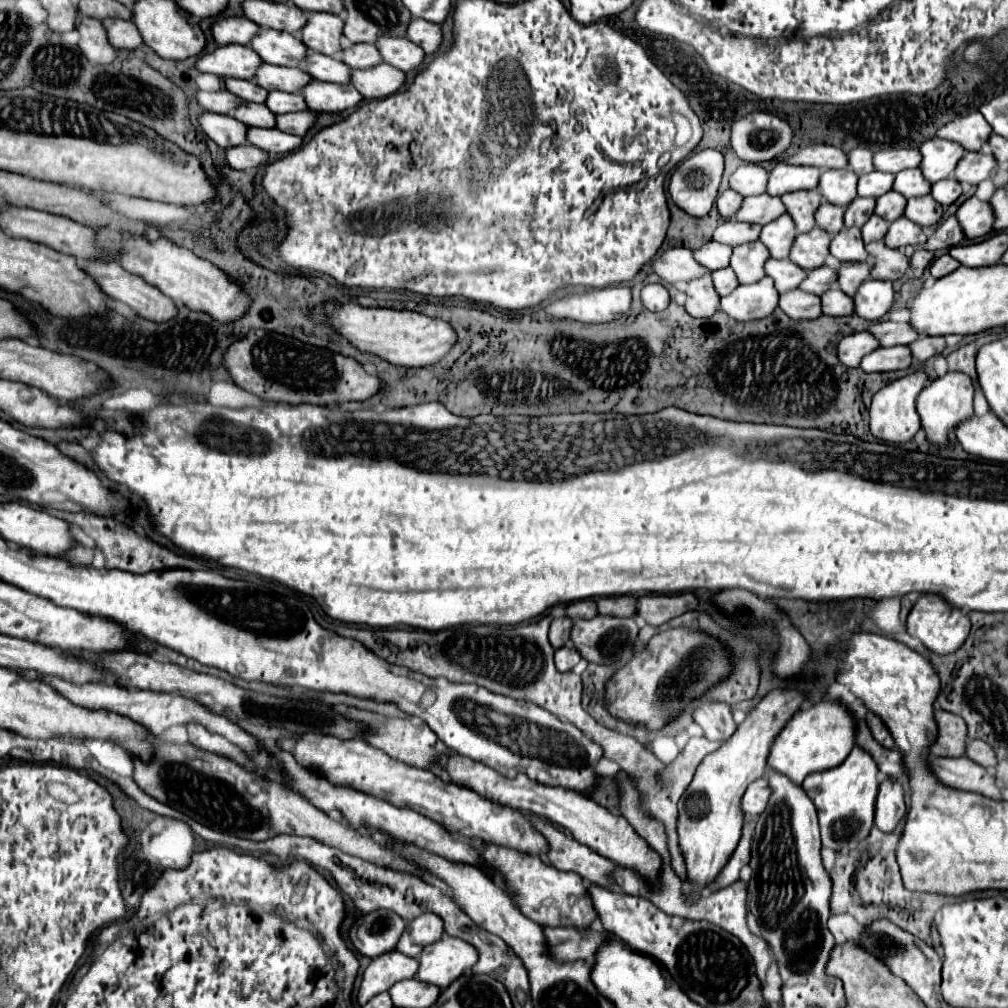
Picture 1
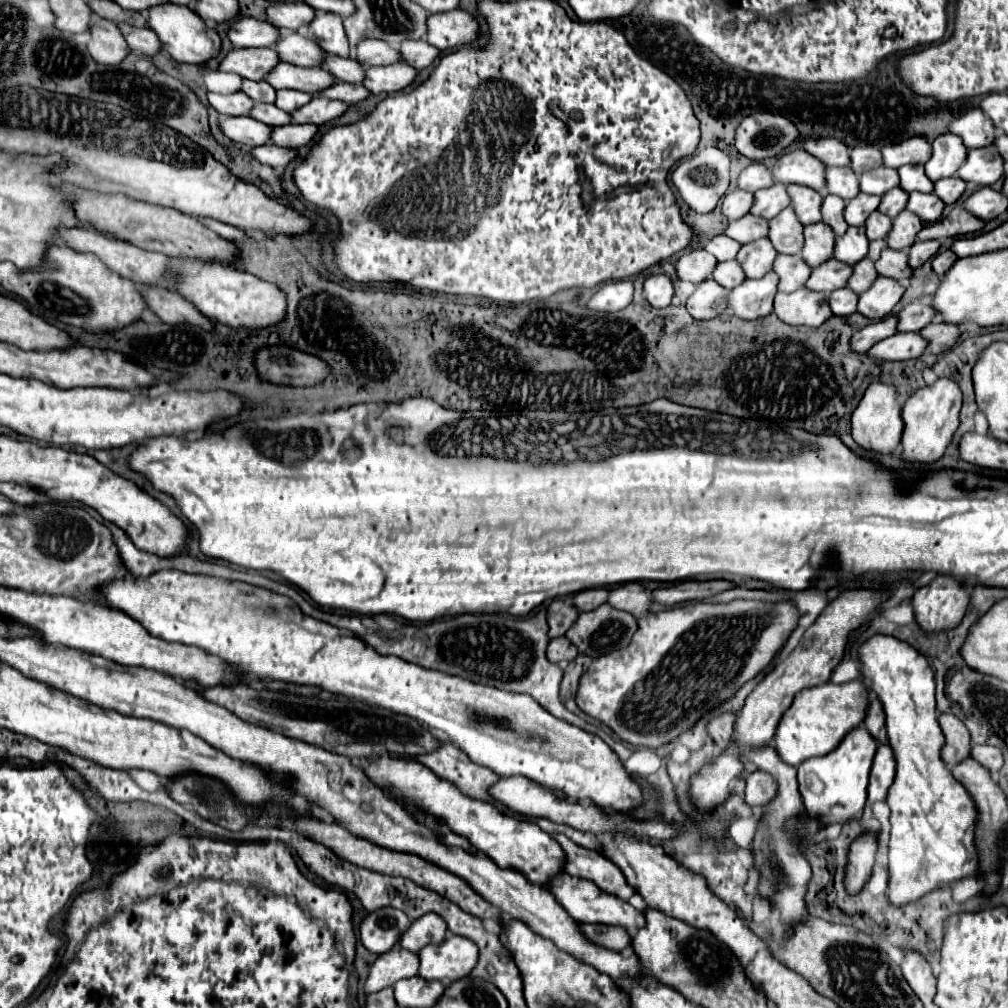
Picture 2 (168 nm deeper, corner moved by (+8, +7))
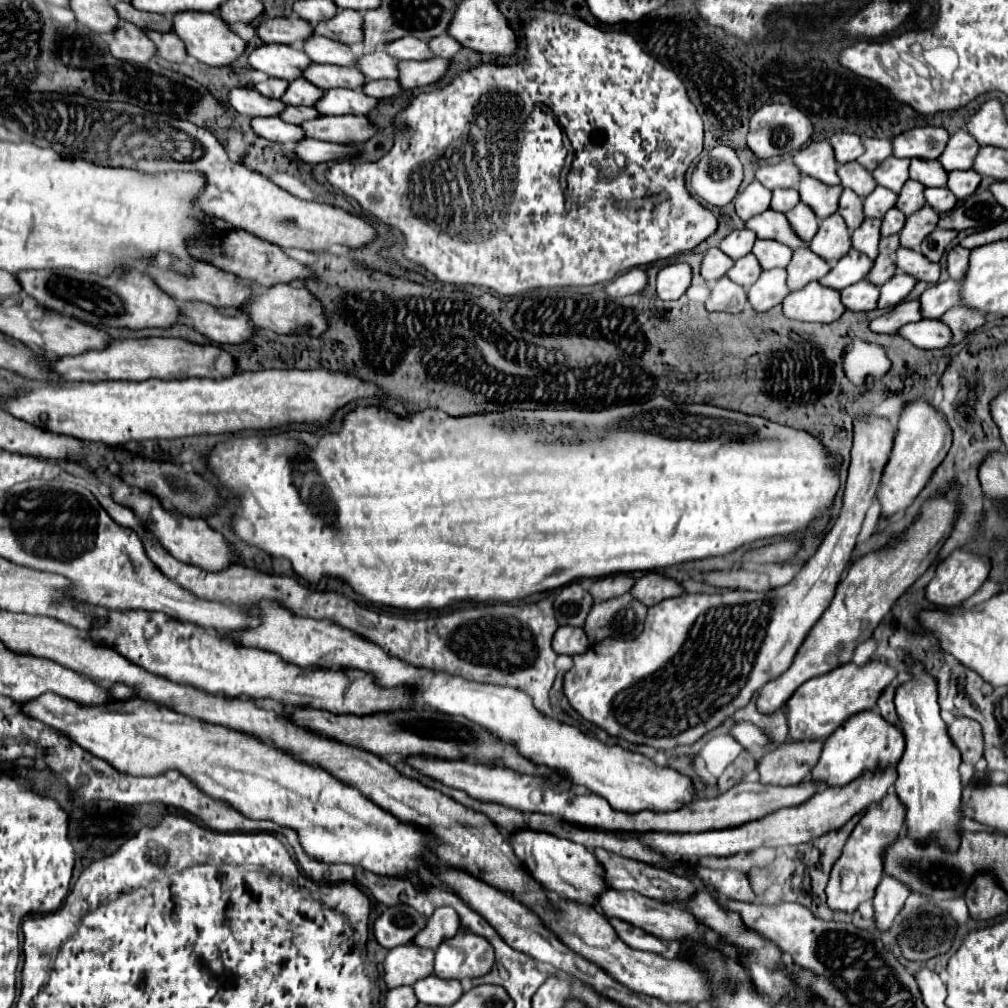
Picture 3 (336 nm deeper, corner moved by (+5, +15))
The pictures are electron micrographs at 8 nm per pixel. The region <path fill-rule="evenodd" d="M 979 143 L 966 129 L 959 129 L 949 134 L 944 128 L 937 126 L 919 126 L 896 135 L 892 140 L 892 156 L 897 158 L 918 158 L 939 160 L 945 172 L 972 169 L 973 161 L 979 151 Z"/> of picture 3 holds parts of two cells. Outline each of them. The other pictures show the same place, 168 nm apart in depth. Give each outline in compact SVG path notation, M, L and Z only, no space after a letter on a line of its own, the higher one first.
M919 126L896 135L892 140L892 156L938 160L950 136L944 128Z
M959 129L948 137L947 146L939 155L939 164L945 172L972 169L979 148L979 143L966 129Z

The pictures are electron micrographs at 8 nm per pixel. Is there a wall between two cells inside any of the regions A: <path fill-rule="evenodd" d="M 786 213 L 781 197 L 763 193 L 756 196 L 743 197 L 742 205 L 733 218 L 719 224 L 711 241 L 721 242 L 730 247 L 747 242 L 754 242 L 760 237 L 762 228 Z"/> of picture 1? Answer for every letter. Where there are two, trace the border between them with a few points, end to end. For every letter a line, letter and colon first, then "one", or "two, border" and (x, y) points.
A: two, border (732, 218), (739, 221), (756, 223), (762, 227)

